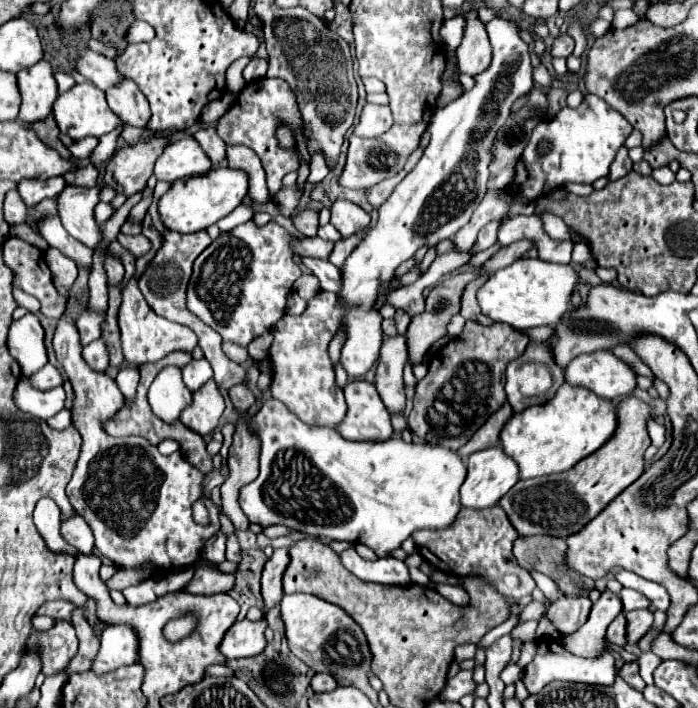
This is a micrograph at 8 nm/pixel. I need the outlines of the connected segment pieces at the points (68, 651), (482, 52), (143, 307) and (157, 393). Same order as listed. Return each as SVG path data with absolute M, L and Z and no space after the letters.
M57 620L49 630L31 630L23 648L23 656L31 650L39 652L41 672L51 676L71 662L71 658L77 654L77 644L79 642L73 624L67 620Z
M469 12L465 14L465 18L465 36L461 46L457 48L459 72L477 76L491 64L491 44L487 42L487 32L483 30L483 22L477 18L477 12Z
M132 278L122 290L121 308L119 308L119 328L121 328L121 348L123 348L123 356L129 364L141 366L147 362L157 362L163 356L175 352L175 350L183 350L183 352L191 352L197 346L197 338L195 334L181 324L169 322L161 316L157 316L145 302L143 294L137 288L137 280Z
M169 366L157 374L149 388L149 404L163 422L173 424L179 420L181 412L191 404L191 392L183 386L179 368Z

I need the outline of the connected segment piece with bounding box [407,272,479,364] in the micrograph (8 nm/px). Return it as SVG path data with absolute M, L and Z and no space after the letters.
M477 272L455 274L455 276L447 278L447 280L443 280L441 284L437 284L437 286L429 292L429 296L427 296L427 300L425 300L425 302L427 302L425 312L419 314L419 316L413 316L413 320L411 320L411 324L409 324L409 330L407 330L407 346L409 346L409 362L411 362L411 364L421 362L423 356L425 356L425 352L431 348L431 344L437 342L439 338L443 338L443 336L447 334L447 324L451 322L451 318L453 318L453 316L459 312L459 308L461 308L463 290L465 290L465 286L467 286L471 280L475 280L475 278L479 278Z

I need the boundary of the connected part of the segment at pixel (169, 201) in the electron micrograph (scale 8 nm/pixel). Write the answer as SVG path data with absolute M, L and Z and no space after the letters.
M217 166L203 176L191 176L175 180L167 194L159 200L159 214L165 228L175 232L199 232L209 228L211 224L219 222L227 214L231 214L247 196L249 178L243 170Z

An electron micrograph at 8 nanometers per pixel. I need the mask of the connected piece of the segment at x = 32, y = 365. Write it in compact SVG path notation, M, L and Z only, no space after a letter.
M25 314L21 320L15 320L9 328L7 346L25 376L33 374L35 370L43 368L43 364L47 364L43 338L45 332L35 314Z

